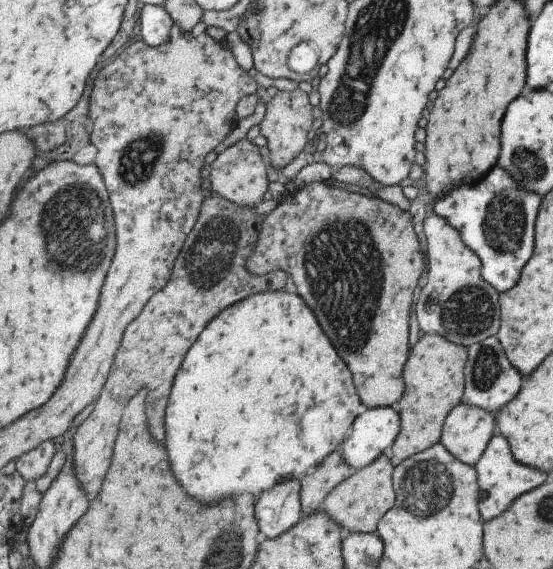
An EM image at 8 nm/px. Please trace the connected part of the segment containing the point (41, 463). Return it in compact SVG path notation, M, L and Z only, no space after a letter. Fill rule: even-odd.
M58 440L43 441L37 449L19 457L16 461L17 471L27 481L41 479L47 473L49 465L51 465L51 461L53 461L53 457L55 457L55 453L59 449L59 444Z

